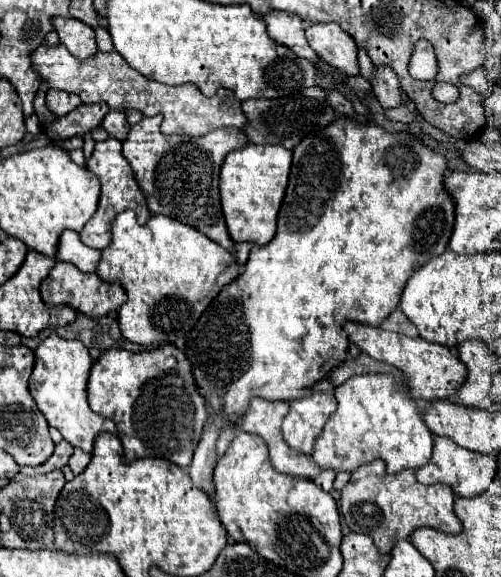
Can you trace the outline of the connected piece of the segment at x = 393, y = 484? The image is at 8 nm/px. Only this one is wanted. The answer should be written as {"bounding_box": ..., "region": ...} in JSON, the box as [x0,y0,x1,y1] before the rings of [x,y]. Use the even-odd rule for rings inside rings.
{"bounding_box":[341,461,461,553],"region":[[[373,461],[371,465],[363,465],[357,471],[353,471],[351,481],[347,483],[347,487],[341,493],[343,493],[341,495],[343,497],[341,499],[341,511],[343,511],[343,519],[345,519],[347,527],[355,533],[367,533],[375,541],[375,545],[381,553],[391,553],[393,545],[399,539],[407,539],[419,527],[431,527],[431,529],[437,529],[437,531],[447,533],[447,535],[461,533],[461,521],[457,519],[457,515],[453,511],[455,495],[451,493],[451,489],[447,489],[447,485],[425,487],[415,479],[415,471],[411,471],[411,469],[405,469],[397,475],[389,475],[385,471],[383,461]]]}

